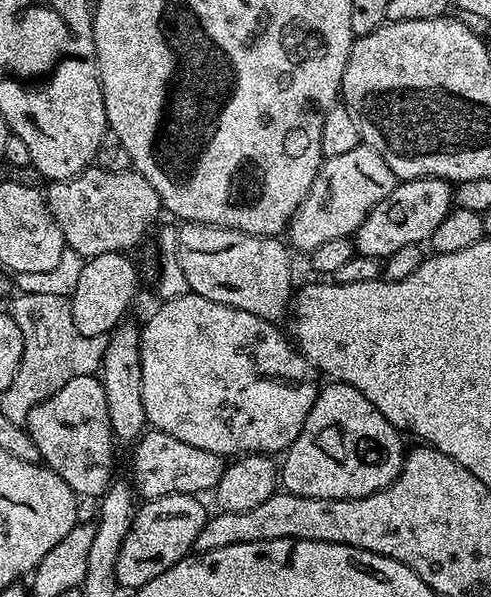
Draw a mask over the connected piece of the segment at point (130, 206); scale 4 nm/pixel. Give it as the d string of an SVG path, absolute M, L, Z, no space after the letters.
M91 164L76 176L51 181L44 193L67 247L75 250L82 260L130 252L150 229L155 229L154 221L164 210L156 188L152 188L152 184L133 168L108 172Z

